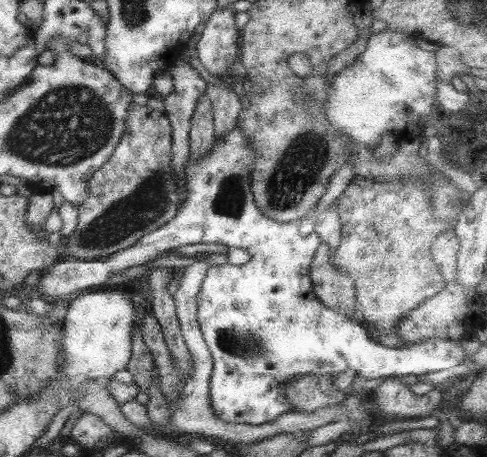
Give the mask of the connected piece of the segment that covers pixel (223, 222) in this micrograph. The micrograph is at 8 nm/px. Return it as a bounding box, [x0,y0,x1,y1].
[33,126,466,426]

